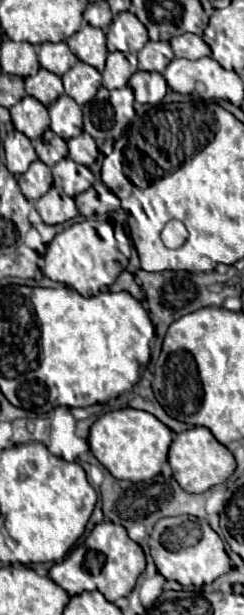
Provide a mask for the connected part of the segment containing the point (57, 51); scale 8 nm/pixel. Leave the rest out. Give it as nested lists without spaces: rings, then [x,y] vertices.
[[[42,43],[38,45],[38,61],[44,69],[64,75],[78,59],[66,43]]]

